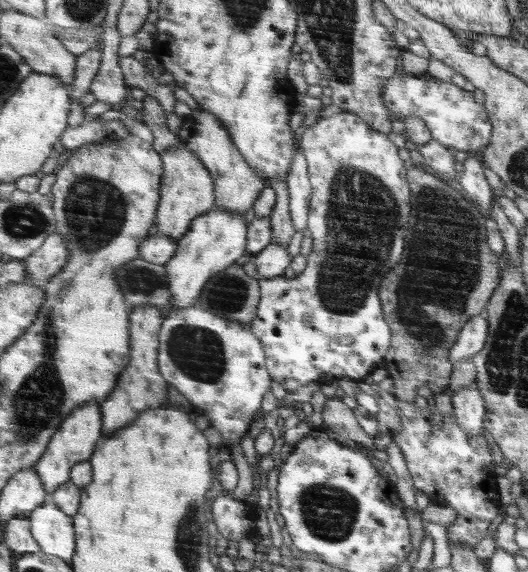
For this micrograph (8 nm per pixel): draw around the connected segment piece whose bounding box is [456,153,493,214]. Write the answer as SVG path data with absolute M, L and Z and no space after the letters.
M472 153L472 157L467 158L463 164L464 168L458 173L456 181L464 187L468 198L472 198L481 209L489 214L493 193L491 186L486 181L484 171L482 171L481 160L474 157Z

